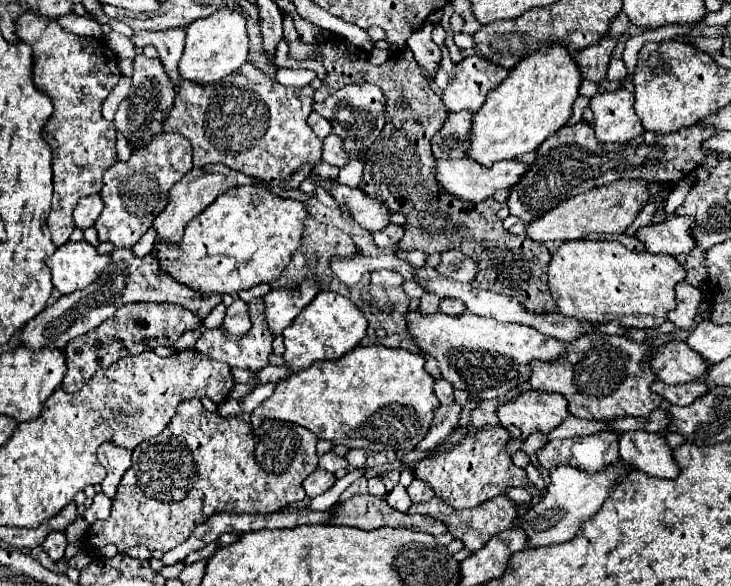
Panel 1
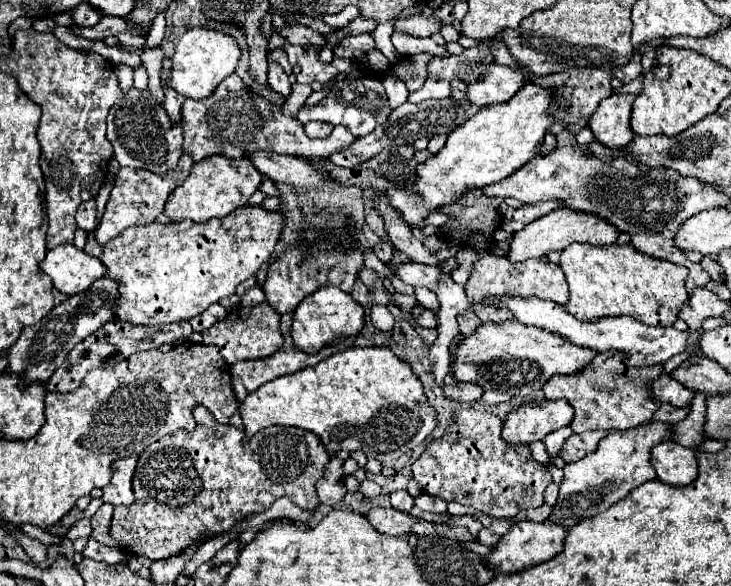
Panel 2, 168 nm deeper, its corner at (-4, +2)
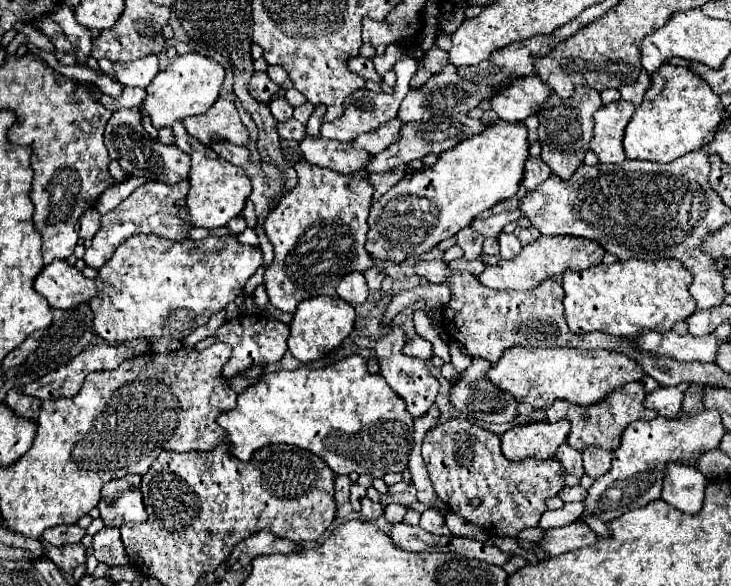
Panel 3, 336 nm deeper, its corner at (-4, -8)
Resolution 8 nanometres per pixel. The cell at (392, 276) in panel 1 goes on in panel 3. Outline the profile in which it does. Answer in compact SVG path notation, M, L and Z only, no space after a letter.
M360 272L346 274L346 278L340 282L340 286L336 290L338 290L338 296L350 304L362 304L368 296L366 278Z

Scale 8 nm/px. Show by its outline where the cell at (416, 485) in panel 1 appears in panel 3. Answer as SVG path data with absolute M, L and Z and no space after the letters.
M426 510L420 518L420 526L436 536L450 536L450 530L444 524L444 516L438 510Z

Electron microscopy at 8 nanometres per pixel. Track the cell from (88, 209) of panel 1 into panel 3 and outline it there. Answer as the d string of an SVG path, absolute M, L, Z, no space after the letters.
M92 208L92 210L86 210L82 216L80 216L80 220L76 222L76 232L78 232L78 236L80 238L94 238L94 234L98 232L98 228L100 228L100 214L98 214L98 210L96 208Z

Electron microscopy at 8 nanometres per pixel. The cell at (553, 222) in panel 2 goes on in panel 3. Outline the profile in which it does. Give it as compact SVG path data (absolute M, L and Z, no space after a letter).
M540 236L532 244L524 246L518 256L512 260L498 262L494 266L488 266L482 274L478 274L480 282L492 290L528 290L536 284L540 284L544 278L552 278L554 274L562 274L564 270L584 270L594 264L600 264L604 258L602 246L598 242L592 242L588 238L576 238L576 236Z

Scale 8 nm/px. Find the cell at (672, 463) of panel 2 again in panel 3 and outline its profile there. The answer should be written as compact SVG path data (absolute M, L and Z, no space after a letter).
M668 462L662 482L662 500L686 514L696 514L702 508L706 476L694 466Z

